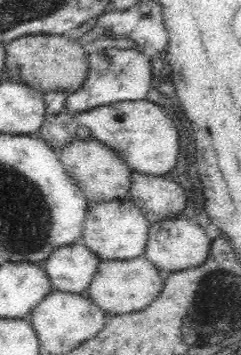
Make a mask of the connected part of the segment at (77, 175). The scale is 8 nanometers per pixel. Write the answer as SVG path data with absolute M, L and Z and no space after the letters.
M90 136L85 139L74 137L68 144L57 151L59 162L66 170L76 186L85 194L85 197L94 202L106 200L126 199L131 186L133 171L129 166L103 142Z

